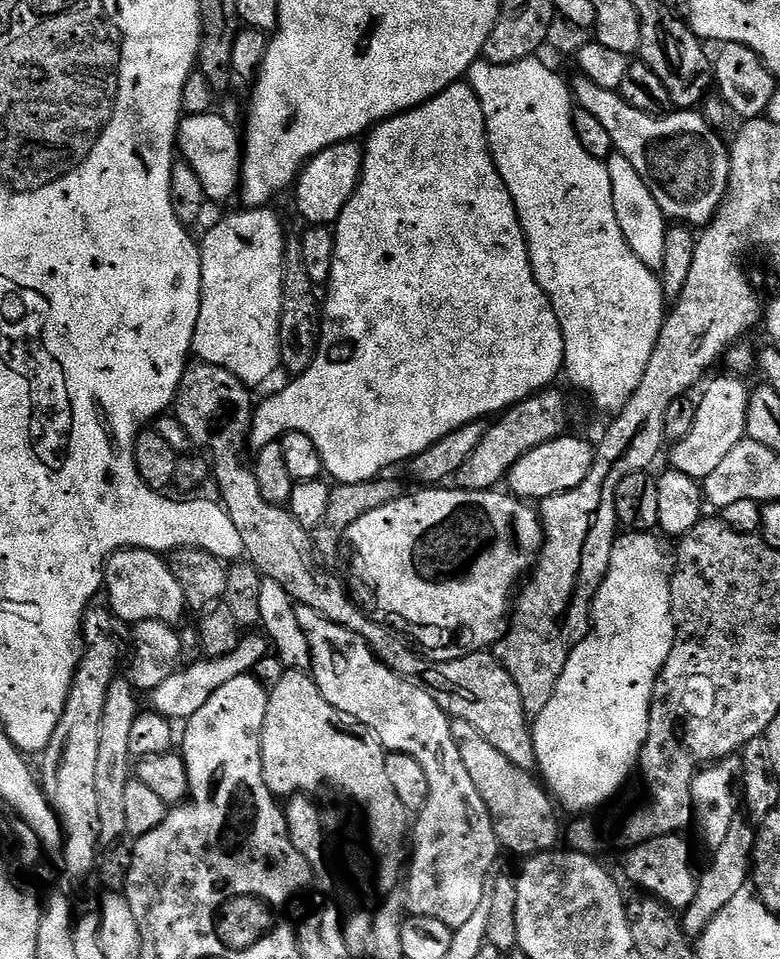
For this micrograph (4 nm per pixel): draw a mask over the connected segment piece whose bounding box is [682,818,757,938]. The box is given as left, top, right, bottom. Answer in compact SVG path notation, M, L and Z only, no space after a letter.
M737 818L726 833L726 838L722 841L722 846L718 850L710 853L712 861L708 864L708 869L699 873L696 881L696 893L694 902L690 902L688 908L683 909L682 923L684 933L690 938L698 938L714 922L714 918L722 910L726 910L728 903L734 899L734 894L738 890L749 887L750 877L752 875L752 851L756 845L757 829L751 828L747 824L749 821L744 818Z

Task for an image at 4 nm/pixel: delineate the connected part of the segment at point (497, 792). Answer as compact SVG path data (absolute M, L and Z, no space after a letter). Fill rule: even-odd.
M452 720L452 733L466 771L470 773L478 794L482 794L482 802L486 802L486 810L492 819L496 841L500 843L501 849L505 853L513 852L519 858L555 849L556 839L559 836L561 839L562 828L560 832L560 820L556 817L557 805L545 785L532 772L524 772L514 766L514 762L510 762L502 750L490 746L490 742L486 742L486 738L482 738L482 734L470 726L470 722Z

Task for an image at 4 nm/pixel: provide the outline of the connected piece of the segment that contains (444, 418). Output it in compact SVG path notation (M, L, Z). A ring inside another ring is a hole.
M466 82L451 84L433 100L384 120L367 133L362 147L364 165L360 171L360 181L334 225L334 270L330 270L326 285L328 297L324 296L322 300L322 319L318 324L318 343L313 364L300 376L289 379L289 384L281 392L255 405L250 433L251 447L253 444L253 449L259 450L262 446L277 443L281 436L304 432L306 438L318 446L325 473L329 477L332 475L333 481L341 484L377 479L387 473L384 472L387 468L400 463L403 465L412 457L422 454L422 450L434 446L434 442L446 438L446 434L475 420L495 417L537 392L545 391L557 383L556 375L564 372L564 339L556 311L532 273L528 243L510 198L510 190L506 190L506 182L502 182L496 164L492 161L482 102L478 102L471 86Z

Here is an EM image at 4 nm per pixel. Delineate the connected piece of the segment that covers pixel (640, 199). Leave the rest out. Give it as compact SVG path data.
M613 154L608 157L606 163L610 174L610 190L614 194L614 214L618 214L618 226L622 226L622 234L630 250L634 250L634 254L638 254L638 258L642 258L646 266L659 270L662 266L662 253L669 221L658 206L658 202L654 202L650 186L642 182L642 174L634 170L634 162L630 162L630 158Z

